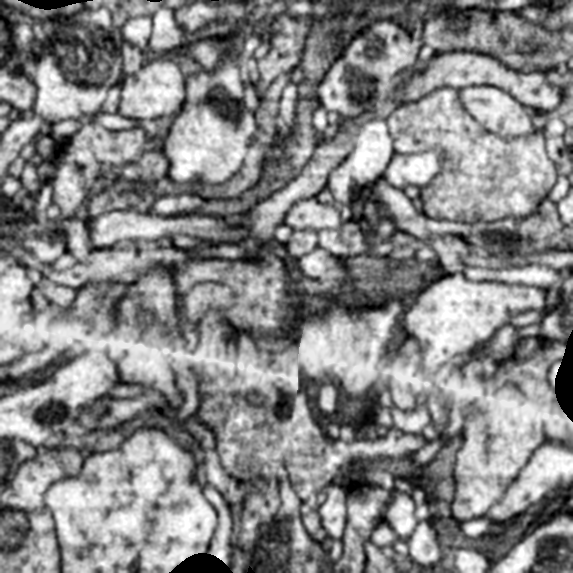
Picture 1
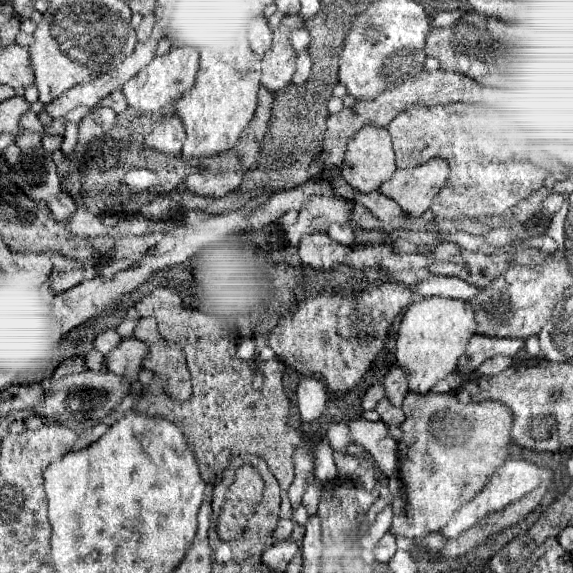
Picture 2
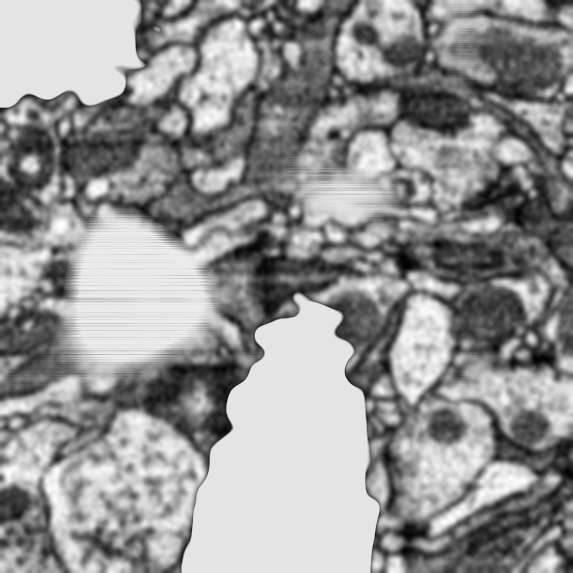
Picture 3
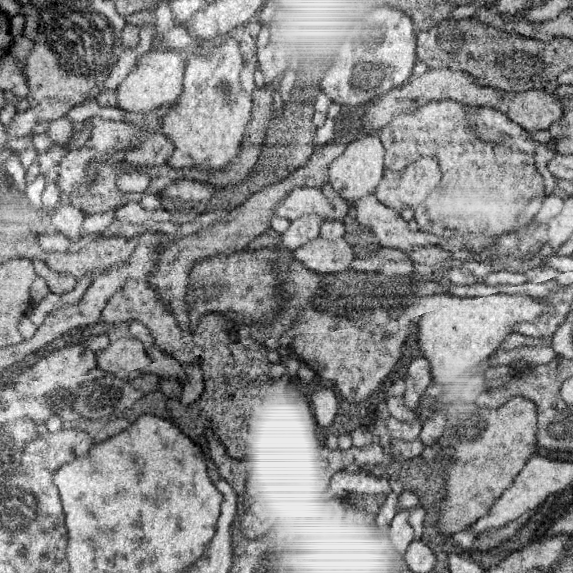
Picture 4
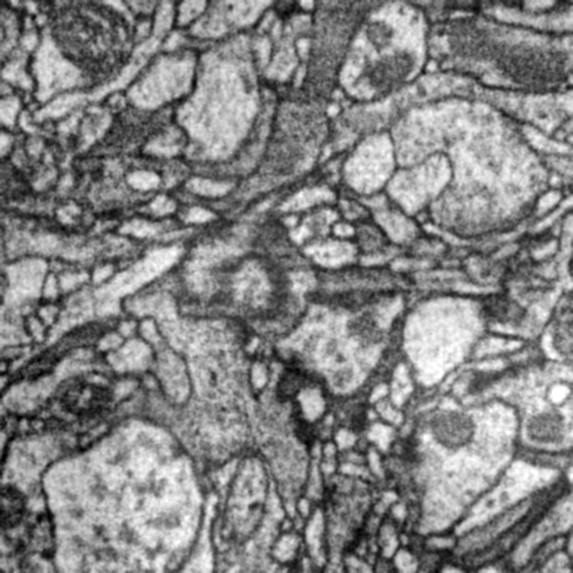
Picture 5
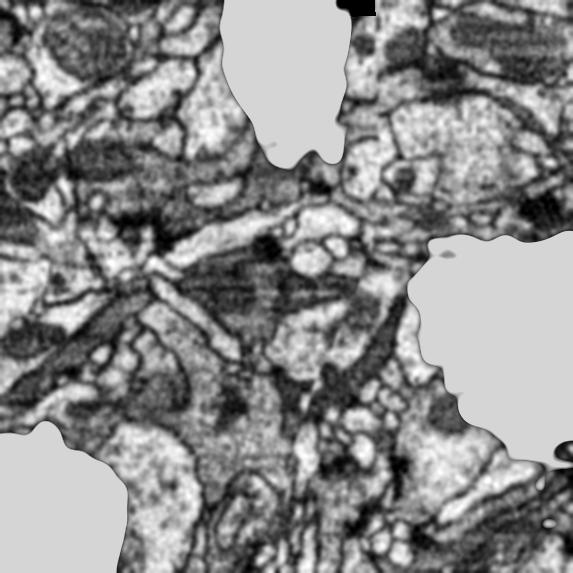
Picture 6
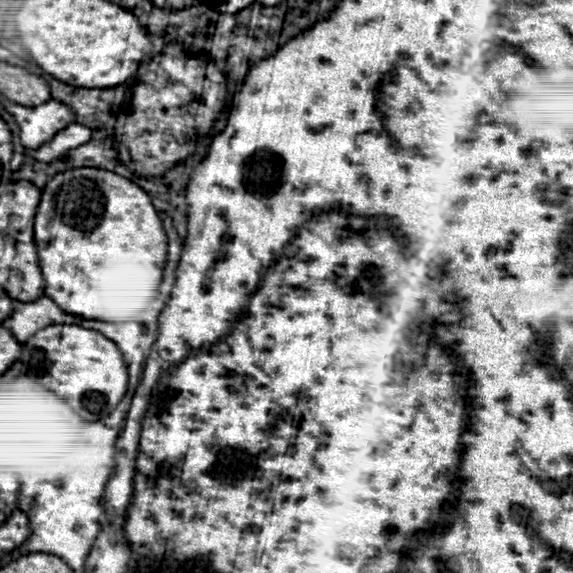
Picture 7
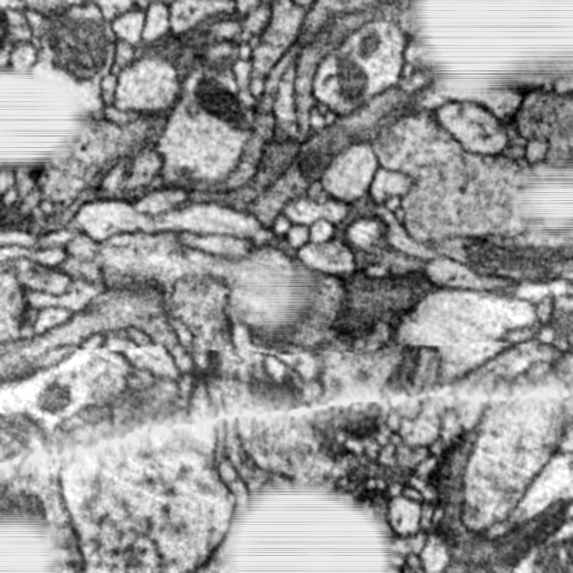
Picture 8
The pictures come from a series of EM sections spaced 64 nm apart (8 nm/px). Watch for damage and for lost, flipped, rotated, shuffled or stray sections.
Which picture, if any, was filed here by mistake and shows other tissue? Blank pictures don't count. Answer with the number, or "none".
7

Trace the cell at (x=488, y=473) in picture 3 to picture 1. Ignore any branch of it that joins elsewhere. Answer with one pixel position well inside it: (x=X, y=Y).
(x=551, y=468)

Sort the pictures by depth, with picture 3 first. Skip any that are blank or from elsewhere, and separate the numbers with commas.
3, 6, 2, 5, 4, 1, 8

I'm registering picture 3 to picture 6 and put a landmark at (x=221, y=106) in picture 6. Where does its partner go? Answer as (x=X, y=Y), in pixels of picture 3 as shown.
(x=223, y=94)

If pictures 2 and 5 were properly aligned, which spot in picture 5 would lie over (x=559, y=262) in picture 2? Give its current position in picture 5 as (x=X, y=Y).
(x=559, y=262)

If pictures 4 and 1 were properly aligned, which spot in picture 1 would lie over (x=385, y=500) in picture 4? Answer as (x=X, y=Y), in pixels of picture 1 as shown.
(x=386, y=491)

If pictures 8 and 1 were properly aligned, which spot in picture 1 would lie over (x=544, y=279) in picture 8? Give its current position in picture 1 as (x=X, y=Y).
(x=560, y=262)

